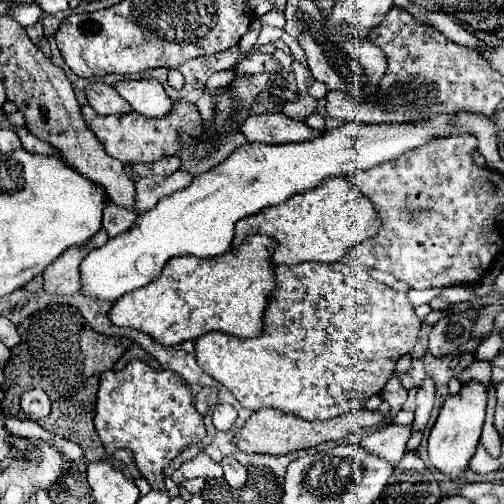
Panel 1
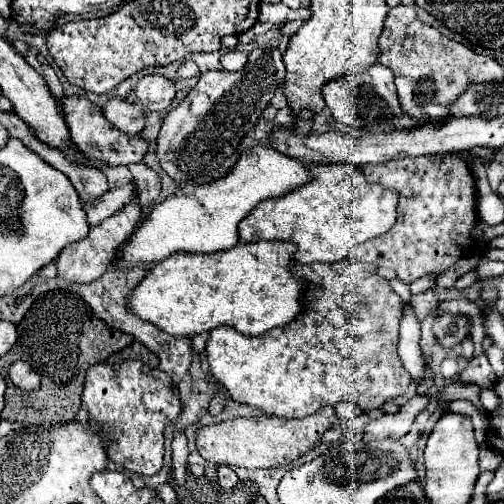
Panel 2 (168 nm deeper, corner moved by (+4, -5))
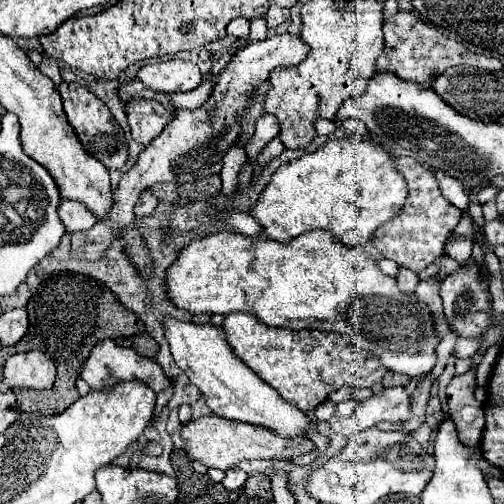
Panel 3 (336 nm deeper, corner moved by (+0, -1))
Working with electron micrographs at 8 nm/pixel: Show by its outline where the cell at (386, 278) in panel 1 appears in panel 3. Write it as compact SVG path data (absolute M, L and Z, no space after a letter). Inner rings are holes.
M468 213L462 217L462 221L456 225L456 229L454 229L452 233L456 233L456 235L464 235L464 237L472 237L472 239L476 241L474 225L472 225L472 219L470 219L470 215L468 215Z

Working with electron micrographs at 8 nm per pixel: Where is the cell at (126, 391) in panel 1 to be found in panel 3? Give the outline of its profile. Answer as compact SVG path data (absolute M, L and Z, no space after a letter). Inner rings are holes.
M112 339L108 341L100 341L100 345L96 345L92 349L92 353L88 355L88 359L84 361L82 365L82 373L80 377L90 385L90 389L108 389L120 381L132 381L132 379L142 379L146 381L158 395L158 401L156 401L156 413L162 411L162 407L170 401L174 389L164 373L164 369L156 363L156 361L150 361L150 359L144 359L144 357L138 357L136 351L132 349L126 349L126 347L120 347L116 345Z

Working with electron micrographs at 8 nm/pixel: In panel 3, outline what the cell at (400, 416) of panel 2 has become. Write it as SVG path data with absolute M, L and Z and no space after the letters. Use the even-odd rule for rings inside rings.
M386 387L382 393L362 401L354 411L354 419L358 427L370 429L378 421L392 421L392 423L406 421L408 411L410 411L410 397L406 395L404 387Z

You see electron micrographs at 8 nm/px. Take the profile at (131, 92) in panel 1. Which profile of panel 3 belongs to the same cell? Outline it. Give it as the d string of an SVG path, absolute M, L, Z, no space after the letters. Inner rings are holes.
M164 61L154 65L140 67L136 75L144 87L158 93L176 93L176 91L192 91L202 83L202 73L198 65L192 61Z

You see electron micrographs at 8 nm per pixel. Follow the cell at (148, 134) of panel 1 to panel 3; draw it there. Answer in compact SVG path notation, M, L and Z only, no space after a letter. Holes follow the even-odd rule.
M60 83L56 89L60 91L68 123L74 127L82 147L92 157L102 161L106 165L106 169L120 169L128 157L128 143L124 139L122 127L114 121L110 109L94 93L90 93L86 87L82 87L80 83Z

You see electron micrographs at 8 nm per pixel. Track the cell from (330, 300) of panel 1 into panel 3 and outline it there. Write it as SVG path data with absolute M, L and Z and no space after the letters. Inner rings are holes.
M230 313L224 319L228 343L234 353L268 385L272 385L286 401L294 403L304 413L314 411L328 399L332 391L342 385L370 387L378 383L388 371L380 359L370 357L354 347L348 337L322 331L292 331L270 327L250 313Z

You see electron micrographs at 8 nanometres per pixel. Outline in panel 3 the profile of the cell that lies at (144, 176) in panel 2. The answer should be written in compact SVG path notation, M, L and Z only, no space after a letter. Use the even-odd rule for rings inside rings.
M152 191L142 193L138 203L136 203L136 207L134 207L134 215L136 217L150 217L154 213L156 205L158 205L158 199L152 195Z

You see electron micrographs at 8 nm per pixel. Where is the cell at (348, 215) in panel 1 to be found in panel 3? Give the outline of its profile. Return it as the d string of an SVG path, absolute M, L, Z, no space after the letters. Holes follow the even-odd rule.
M358 137L348 139L330 139L318 151L298 157L276 169L270 183L262 191L256 207L252 209L252 217L256 217L264 225L264 233L276 241L290 241L310 229L326 229L334 233L342 243L360 247L372 239L374 231L390 221L396 213L400 213L404 201L408 197L408 187L402 173L394 165L394 155L386 151L382 145L372 141L364 141Z

